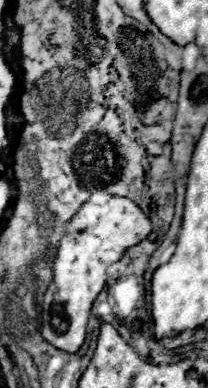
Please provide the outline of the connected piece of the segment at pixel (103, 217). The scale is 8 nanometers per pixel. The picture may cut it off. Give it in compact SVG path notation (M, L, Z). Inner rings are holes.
M110 197L106 203L86 201L70 219L66 233L58 243L54 259L54 277L42 301L42 335L54 347L76 353L86 337L86 323L92 301L106 283L106 269L118 261L124 251L140 243L152 231L150 219L128 197Z

